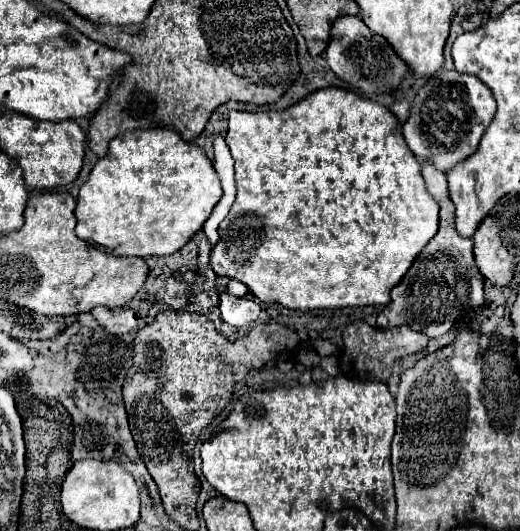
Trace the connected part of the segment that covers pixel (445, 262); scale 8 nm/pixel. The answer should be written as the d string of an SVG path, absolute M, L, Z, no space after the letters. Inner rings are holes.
M426 162L422 166L422 176L428 192L440 204L440 230L418 254L402 282L392 288L392 302L378 314L376 324L382 330L406 324L428 338L436 338L446 334L466 308L484 304L484 276L474 262L472 238L462 238L454 228L454 204L448 194L446 174L432 162Z

